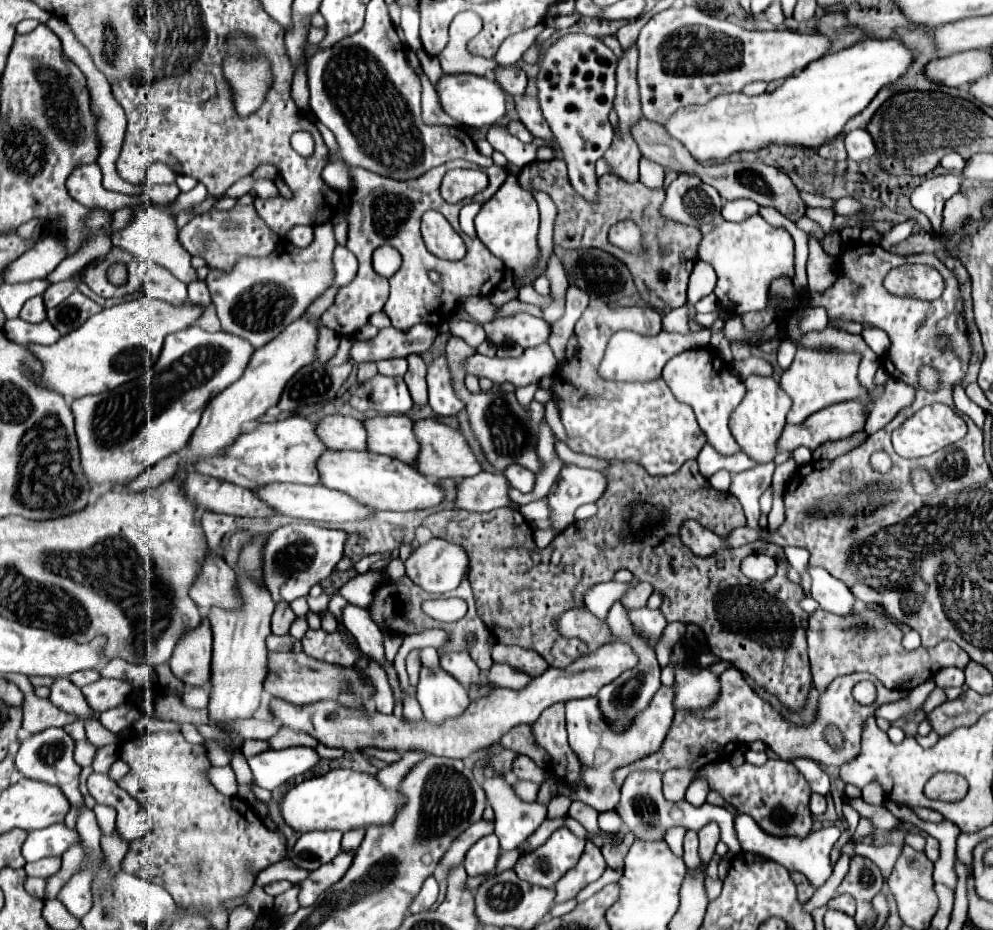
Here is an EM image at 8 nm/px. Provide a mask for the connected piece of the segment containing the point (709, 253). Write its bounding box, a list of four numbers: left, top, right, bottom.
[699,214,793,316]

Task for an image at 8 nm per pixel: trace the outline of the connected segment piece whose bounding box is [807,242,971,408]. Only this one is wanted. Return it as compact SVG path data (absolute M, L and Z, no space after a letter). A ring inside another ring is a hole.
M849 242L845 244L843 252L839 254L839 274L837 282L825 290L823 294L807 294L809 306L823 306L827 308L829 318L843 318L843 320L863 320L869 326L881 328L887 332L891 346L883 358L883 366L891 376L903 380L906 384L917 388L917 402L920 407L934 403L949 404L953 408L953 398L951 390L963 382L963 376L967 374L969 368L969 358L971 358L971 340L967 334L967 324L963 316L963 298L959 290L959 282L953 270L949 270L935 254L919 254L919 256L897 256L887 250L883 250L877 244L857 244ZM893 260L905 262L923 262L933 268L937 268L943 278L945 278L945 292L941 298L927 302L919 298L899 298L885 290L883 280L887 272L893 268ZM939 334L947 334L951 338L953 350L937 350L935 338ZM921 364L929 364L939 370L941 374L941 388L939 392L927 392L918 382L918 370Z

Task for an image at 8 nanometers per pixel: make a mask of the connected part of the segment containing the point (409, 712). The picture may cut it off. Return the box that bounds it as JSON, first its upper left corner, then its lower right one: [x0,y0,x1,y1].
[403,696,423,720]

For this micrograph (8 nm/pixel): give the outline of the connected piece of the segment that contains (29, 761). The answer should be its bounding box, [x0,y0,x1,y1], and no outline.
[15,728,83,806]

